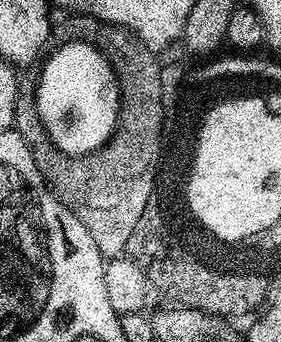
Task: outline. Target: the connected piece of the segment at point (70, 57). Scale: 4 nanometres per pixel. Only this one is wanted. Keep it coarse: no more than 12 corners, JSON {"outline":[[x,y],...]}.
{"outline":[[61,44],[33,107],[65,154],[119,123],[119,79],[91,44]]}

